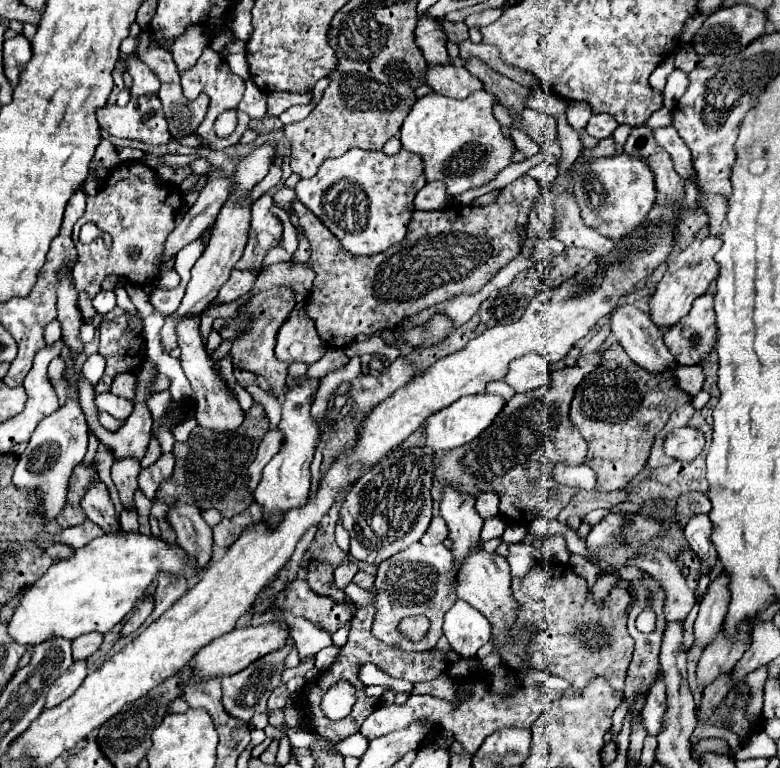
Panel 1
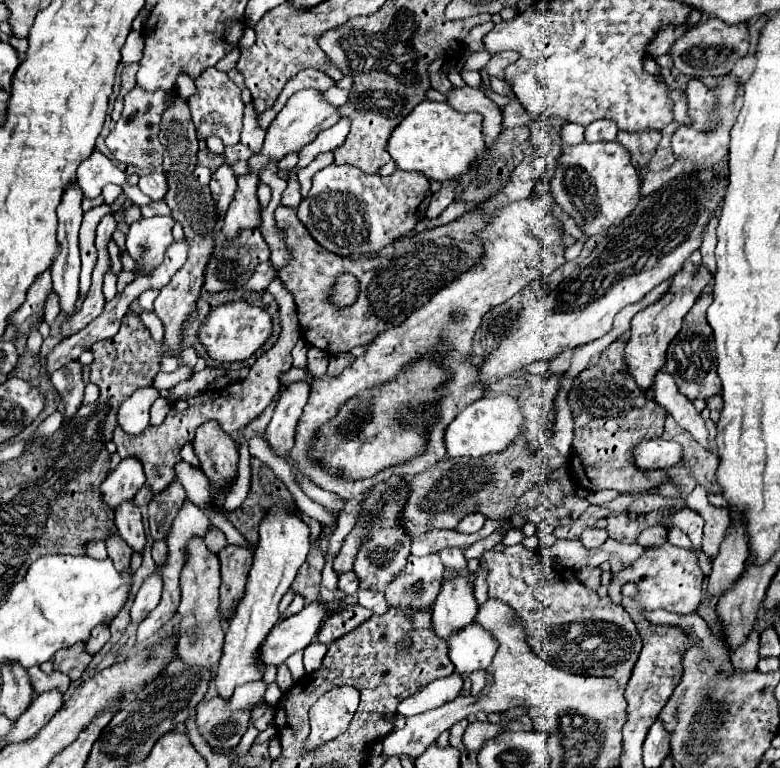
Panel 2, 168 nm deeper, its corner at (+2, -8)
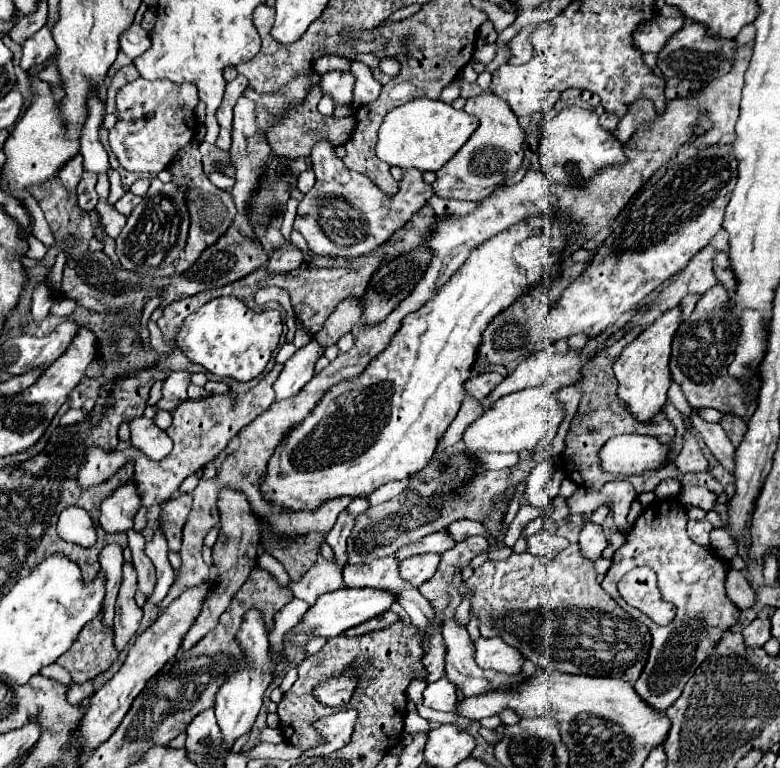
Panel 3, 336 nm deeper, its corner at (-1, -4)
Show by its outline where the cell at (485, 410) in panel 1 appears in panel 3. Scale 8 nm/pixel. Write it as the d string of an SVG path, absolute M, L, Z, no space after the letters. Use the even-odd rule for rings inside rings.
M525 388L521 392L503 396L497 404L483 412L467 432L463 434L463 444L469 450L489 450L489 452L523 452L535 450L537 444L557 434L559 424L565 418L565 408L553 394L545 394L541 388Z

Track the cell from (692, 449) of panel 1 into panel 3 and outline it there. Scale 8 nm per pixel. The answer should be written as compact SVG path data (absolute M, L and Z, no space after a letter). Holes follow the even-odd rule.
M621 434L607 440L599 450L603 472L615 476L633 476L645 470L655 470L665 460L667 448L653 436Z

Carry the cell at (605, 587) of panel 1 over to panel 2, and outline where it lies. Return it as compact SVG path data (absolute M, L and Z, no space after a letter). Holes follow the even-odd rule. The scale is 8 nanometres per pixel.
M586 566L578 572L578 578L584 586L588 586L590 590L598 590L600 588L600 574L602 570L600 568L594 568L594 566Z

